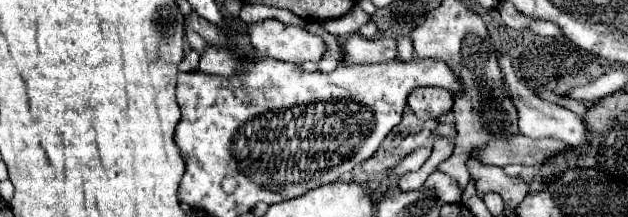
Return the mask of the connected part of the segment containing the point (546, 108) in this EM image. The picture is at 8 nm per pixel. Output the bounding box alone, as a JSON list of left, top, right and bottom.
[498,55,592,147]

